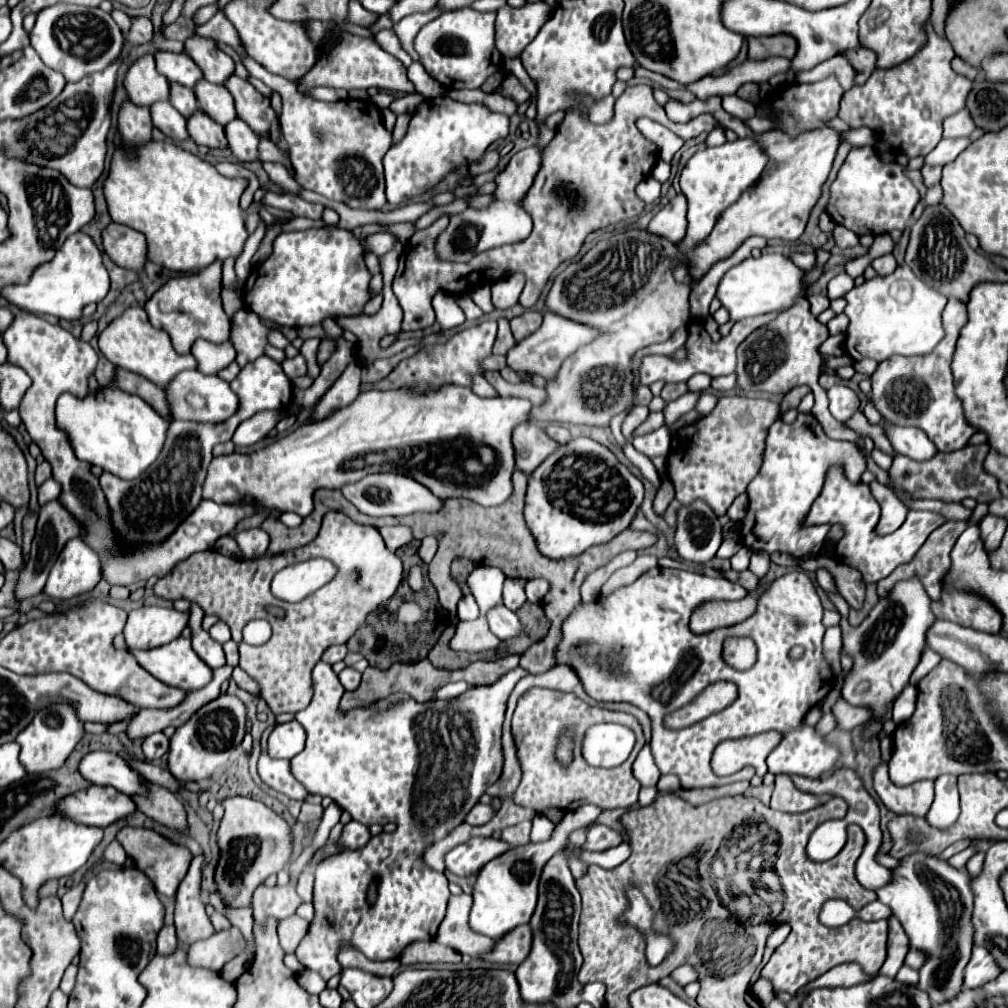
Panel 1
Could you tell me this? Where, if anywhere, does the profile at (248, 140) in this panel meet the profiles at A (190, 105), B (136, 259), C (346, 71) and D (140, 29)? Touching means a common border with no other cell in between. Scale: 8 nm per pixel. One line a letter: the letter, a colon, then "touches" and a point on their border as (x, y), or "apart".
A: apart
B: apart
C: apart
D: apart

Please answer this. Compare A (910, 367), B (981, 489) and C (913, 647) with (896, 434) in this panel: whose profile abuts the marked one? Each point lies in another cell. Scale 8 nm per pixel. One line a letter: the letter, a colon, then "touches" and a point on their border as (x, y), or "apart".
A: touches (916, 427)
B: touches (915, 459)
C: apart

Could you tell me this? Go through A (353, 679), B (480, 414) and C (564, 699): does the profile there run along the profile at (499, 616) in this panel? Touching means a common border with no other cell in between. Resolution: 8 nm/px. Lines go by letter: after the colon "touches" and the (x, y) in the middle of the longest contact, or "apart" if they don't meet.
A: apart
B: apart
C: apart

